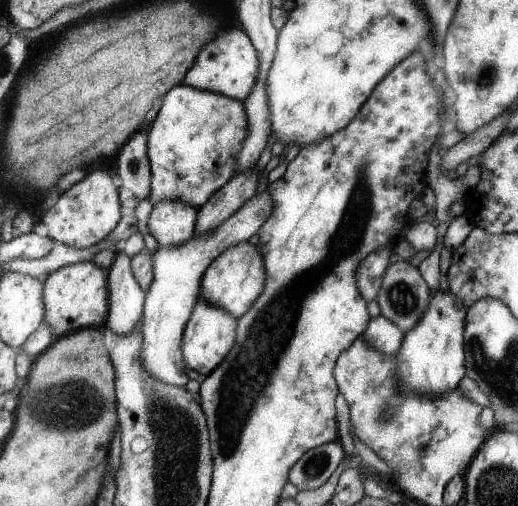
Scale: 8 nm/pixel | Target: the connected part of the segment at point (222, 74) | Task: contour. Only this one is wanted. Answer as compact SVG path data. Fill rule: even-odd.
M236 24L234 28L221 32L221 36L217 36L215 40L209 40L205 48L197 52L195 62L185 72L183 84L242 101L245 96L249 95L249 92L252 92L253 84L256 84L260 61L257 60L255 49L248 34L245 34Z

